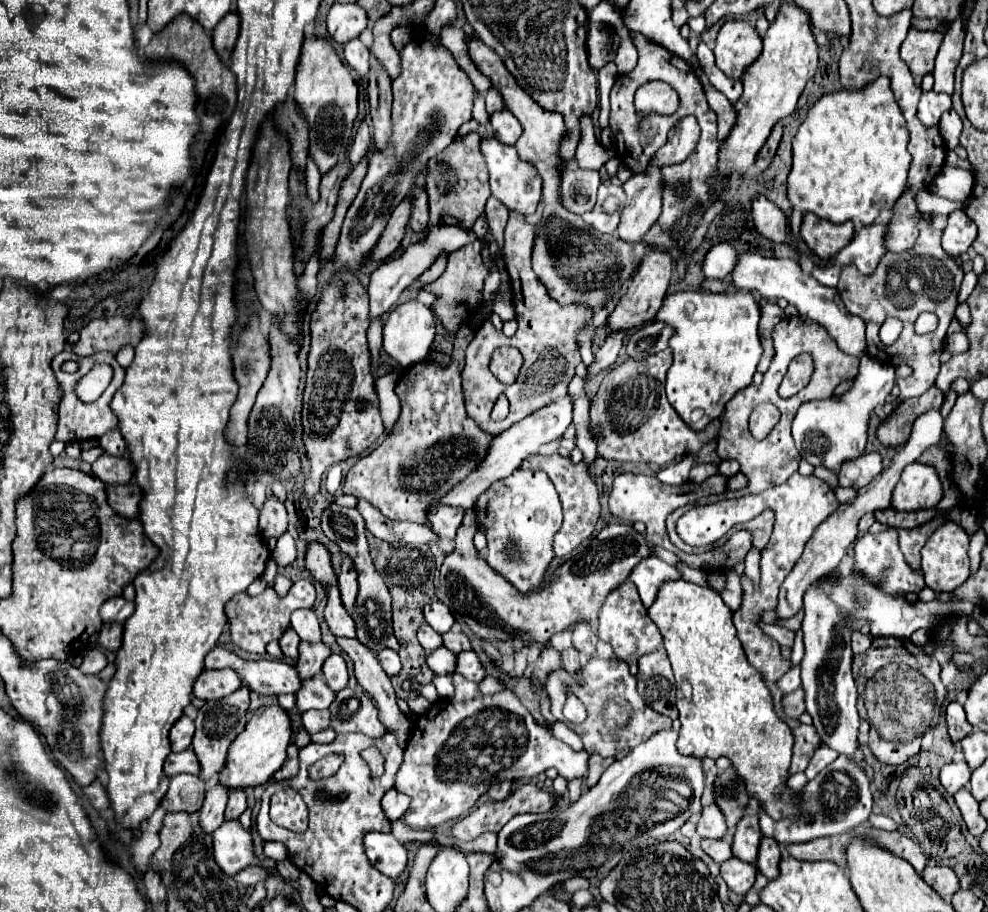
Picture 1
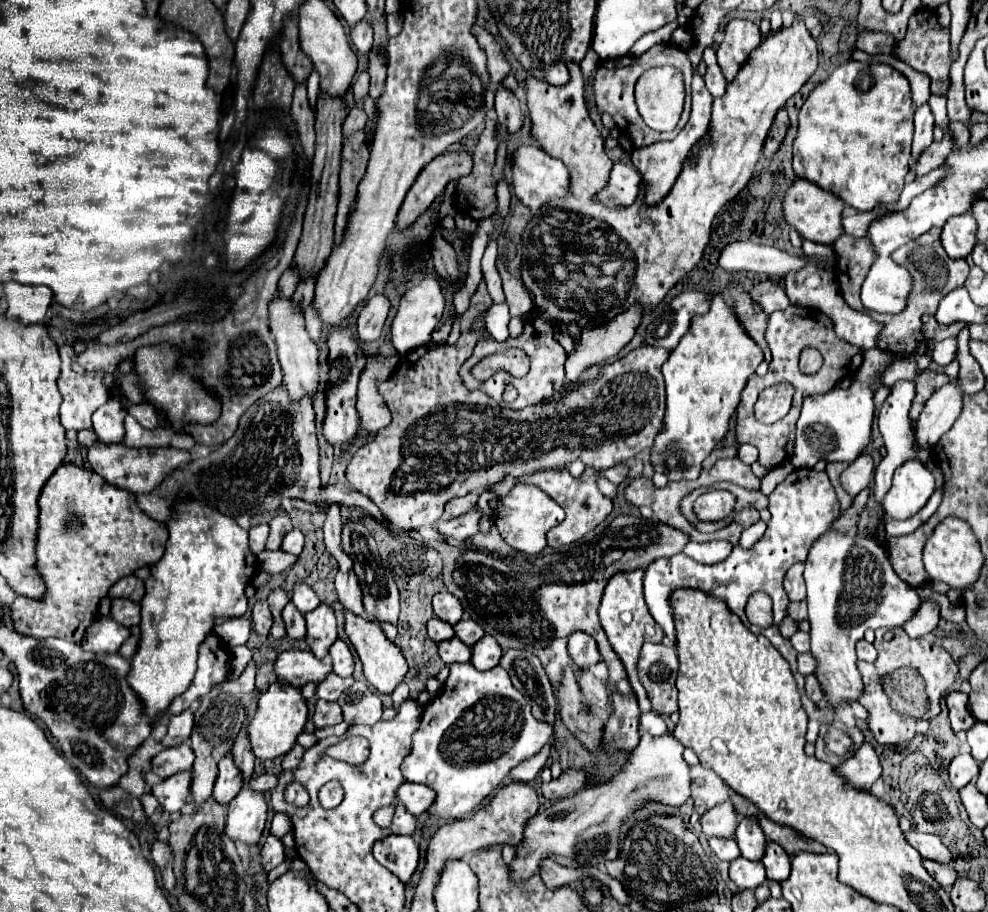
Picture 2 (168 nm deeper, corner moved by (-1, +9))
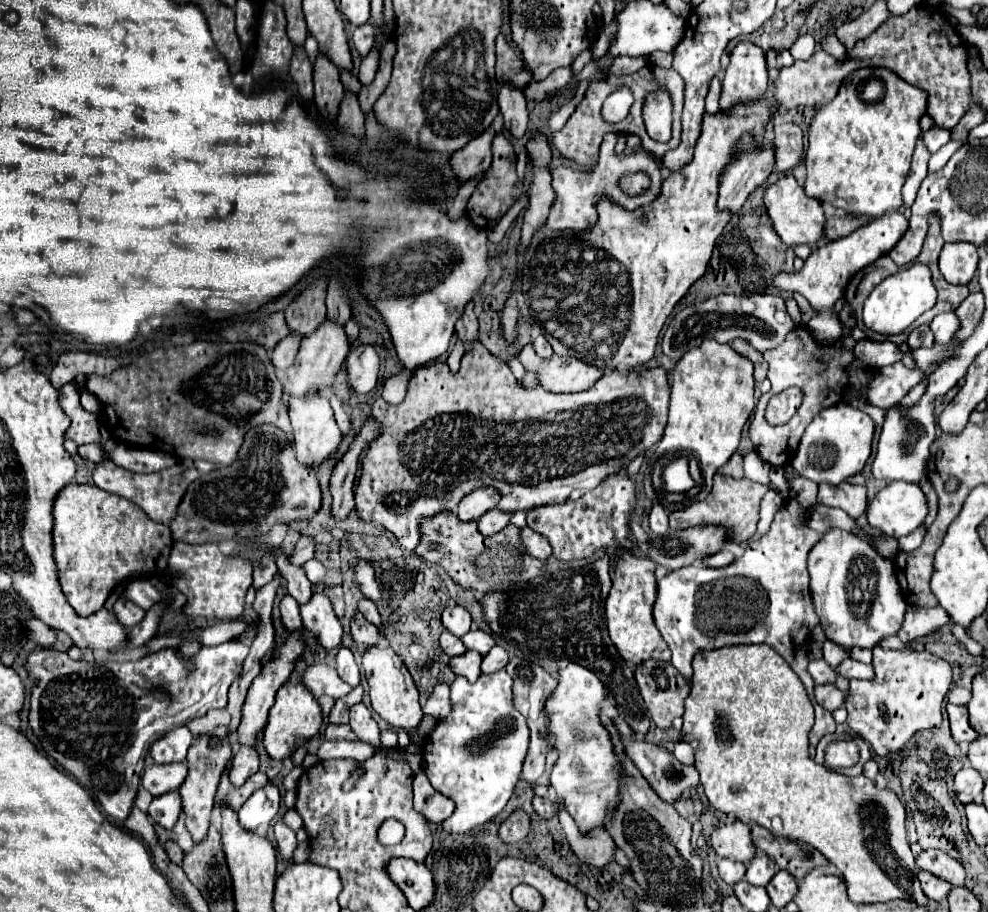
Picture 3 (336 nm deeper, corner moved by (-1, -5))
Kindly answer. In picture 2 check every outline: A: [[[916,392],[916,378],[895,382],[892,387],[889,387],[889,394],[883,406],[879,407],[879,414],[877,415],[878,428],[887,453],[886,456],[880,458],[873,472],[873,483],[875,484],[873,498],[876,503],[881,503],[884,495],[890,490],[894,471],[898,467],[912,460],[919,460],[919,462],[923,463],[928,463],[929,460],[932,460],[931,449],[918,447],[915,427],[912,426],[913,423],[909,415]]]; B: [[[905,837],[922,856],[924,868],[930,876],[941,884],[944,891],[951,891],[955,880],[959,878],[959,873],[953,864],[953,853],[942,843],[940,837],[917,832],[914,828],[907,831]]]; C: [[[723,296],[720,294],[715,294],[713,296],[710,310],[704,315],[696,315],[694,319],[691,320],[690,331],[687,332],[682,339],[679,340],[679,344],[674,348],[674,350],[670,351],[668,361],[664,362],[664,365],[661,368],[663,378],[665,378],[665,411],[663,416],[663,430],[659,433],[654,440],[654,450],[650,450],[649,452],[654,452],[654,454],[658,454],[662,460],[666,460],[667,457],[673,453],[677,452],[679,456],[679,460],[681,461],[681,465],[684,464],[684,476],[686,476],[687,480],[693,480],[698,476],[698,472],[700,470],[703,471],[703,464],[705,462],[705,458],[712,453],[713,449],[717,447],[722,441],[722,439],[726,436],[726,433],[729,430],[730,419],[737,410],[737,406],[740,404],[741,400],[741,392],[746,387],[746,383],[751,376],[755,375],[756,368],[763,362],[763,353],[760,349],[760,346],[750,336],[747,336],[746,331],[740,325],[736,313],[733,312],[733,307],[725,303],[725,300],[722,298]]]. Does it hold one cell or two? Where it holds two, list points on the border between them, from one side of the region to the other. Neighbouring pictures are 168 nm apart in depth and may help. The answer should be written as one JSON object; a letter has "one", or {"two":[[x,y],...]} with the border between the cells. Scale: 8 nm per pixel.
{"A":"one","B":{"two":[[923,859],[926,858],[943,863],[950,862],[952,864]]},"C":"one"}

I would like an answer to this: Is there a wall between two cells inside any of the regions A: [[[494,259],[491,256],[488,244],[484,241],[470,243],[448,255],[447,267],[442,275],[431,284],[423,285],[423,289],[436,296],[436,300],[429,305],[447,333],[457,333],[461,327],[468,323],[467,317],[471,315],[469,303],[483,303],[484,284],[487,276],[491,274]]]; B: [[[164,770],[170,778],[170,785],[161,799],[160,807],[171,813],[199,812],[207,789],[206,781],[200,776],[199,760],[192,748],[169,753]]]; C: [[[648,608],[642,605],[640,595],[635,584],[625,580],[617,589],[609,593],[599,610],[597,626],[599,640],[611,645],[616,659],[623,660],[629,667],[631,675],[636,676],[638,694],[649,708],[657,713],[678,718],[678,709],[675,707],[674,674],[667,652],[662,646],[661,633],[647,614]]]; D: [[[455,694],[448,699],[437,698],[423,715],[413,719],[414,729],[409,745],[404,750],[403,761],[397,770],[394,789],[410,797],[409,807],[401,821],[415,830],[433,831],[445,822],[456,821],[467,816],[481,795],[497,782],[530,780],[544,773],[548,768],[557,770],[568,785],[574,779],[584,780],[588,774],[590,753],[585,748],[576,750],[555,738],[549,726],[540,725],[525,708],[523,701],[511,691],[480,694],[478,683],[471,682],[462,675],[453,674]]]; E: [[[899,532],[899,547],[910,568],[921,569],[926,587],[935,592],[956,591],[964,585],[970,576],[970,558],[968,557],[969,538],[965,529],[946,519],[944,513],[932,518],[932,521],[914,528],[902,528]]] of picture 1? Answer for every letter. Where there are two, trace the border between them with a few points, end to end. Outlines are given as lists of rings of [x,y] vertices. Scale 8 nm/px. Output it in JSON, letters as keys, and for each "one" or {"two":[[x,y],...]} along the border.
{"A":"one","B":{"two":[[199,776],[181,772],[169,777]]},"C":{"two":[[661,646],[659,645],[651,652],[645,653],[637,661],[636,675]]},"D":"one","E":{"two":[[946,520],[929,535],[920,549],[920,568]]}}

